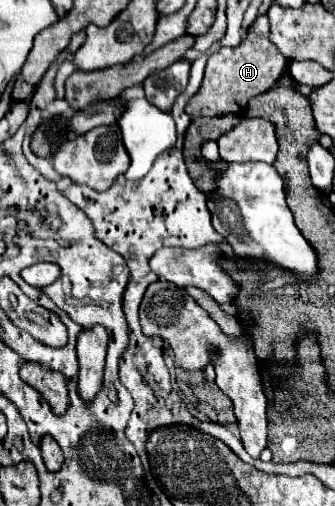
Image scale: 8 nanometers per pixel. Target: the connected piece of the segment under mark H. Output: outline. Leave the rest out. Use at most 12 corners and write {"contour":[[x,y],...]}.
{"contour":[[258,16],[240,46],[210,54],[186,104],[192,118],[230,112],[288,68]]}

